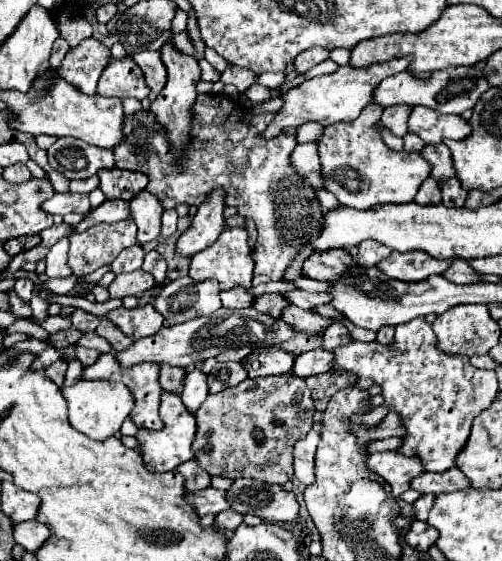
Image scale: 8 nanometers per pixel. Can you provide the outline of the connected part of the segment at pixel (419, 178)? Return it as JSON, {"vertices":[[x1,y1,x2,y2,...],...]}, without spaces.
{"vertices":[[373,103,355,123,325,127,323,137,317,141,325,185,341,205,367,211,385,203,409,203,407,199,415,199,421,183,431,175,431,165,419,153,393,151,383,143,377,129,381,111,383,107]]}

